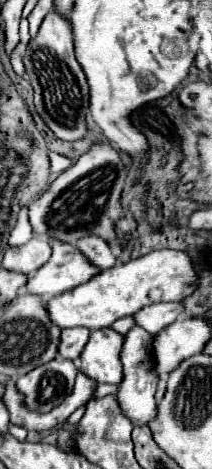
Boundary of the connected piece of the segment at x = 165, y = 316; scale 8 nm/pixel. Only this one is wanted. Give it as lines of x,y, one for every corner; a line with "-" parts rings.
155,303
135,313
135,319
137,325
145,327
151,335
157,335
161,329
179,319
181,313
183,313
183,303

